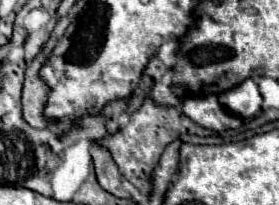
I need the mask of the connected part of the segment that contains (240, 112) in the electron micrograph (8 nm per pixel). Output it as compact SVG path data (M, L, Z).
M246 79L238 87L222 93L220 103L238 117L254 117L262 109L262 95L258 85L252 79Z

